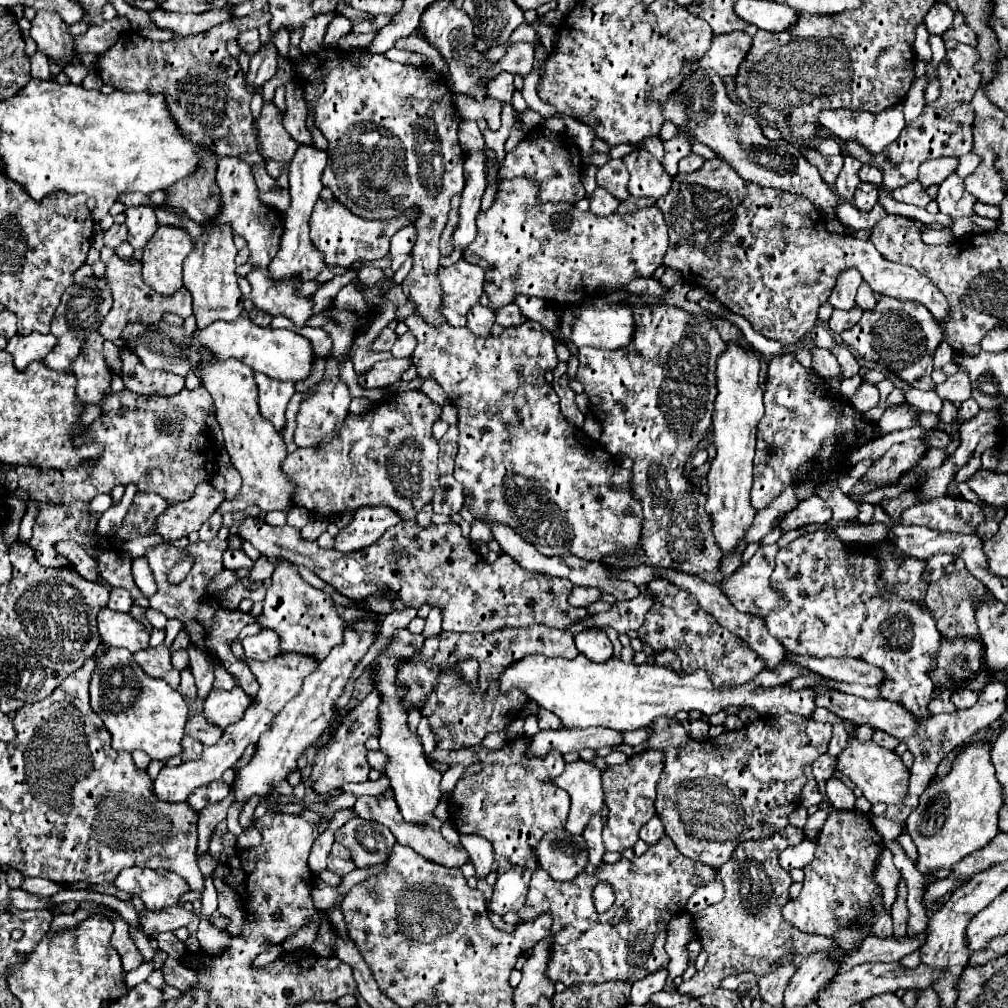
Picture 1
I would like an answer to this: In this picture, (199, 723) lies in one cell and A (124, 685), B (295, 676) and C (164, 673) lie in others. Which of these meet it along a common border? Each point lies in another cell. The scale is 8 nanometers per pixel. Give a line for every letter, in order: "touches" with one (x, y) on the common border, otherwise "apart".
A: touches (185, 724)
B: touches (217, 741)
C: apart

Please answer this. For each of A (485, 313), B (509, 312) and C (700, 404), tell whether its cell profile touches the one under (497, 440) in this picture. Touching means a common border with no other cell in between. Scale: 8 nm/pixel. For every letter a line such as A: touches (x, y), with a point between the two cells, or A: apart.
A: touches (474, 334)
B: touches (515, 325)
C: touches (642, 520)

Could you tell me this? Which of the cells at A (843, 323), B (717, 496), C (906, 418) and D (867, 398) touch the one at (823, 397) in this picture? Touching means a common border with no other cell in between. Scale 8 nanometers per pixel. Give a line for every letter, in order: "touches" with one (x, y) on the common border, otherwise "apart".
A: apart
B: touches (754, 449)
C: touches (878, 428)
D: touches (854, 406)

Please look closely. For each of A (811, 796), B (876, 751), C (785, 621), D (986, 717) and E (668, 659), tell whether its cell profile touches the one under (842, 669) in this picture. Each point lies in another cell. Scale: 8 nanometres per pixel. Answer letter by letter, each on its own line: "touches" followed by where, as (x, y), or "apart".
A: apart
B: apart
C: touches (844, 657)
D: touches (811, 670)
E: apart

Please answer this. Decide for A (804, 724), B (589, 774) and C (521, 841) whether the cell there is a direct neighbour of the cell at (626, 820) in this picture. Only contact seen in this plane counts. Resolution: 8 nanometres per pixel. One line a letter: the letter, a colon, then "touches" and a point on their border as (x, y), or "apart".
A: touches (659, 777)
B: touches (603, 788)
C: apart

